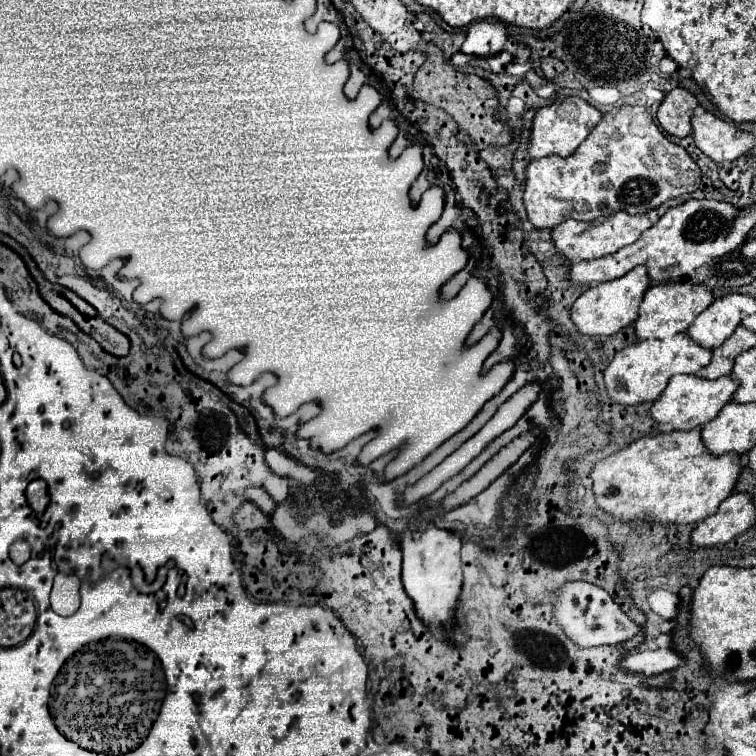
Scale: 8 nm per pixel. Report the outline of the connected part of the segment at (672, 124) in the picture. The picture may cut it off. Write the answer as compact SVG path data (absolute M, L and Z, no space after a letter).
M682 87L672 89L666 93L660 109L658 109L658 123L660 127L674 137L686 137L690 135L690 117L696 109L698 101L692 93L688 93Z

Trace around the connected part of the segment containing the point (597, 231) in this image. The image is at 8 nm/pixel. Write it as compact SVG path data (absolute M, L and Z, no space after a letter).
M612 213L612 217L606 217L602 223L600 221L576 221L576 219L564 219L562 225L556 225L552 229L552 241L556 245L556 251L570 259L570 261L582 261L582 259L596 259L604 257L610 253L616 253L624 245L634 243L642 231L650 227L648 215L628 215L628 213Z

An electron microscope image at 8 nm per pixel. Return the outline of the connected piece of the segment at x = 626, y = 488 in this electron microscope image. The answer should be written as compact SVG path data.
M700 427L692 431L674 431L674 433L660 433L652 437L642 437L620 451L596 461L590 469L592 479L592 491L596 505L610 513L614 519L620 521L648 521L648 523L672 523L672 525L684 525L684 523L700 523L708 515L714 515L720 501L724 501L738 479L740 463L738 455L728 453L714 457L708 453L700 439Z

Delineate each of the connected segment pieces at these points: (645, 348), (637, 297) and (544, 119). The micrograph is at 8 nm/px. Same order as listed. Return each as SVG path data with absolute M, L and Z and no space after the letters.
M685 331L668 335L664 339L638 339L634 344L624 347L614 355L610 365L604 371L604 385L610 401L618 405L638 405L644 401L654 401L666 387L668 379L676 373L696 373L706 367L712 359L712 353L698 343L694 343Z
M640 265L632 271L628 271L624 277L590 287L572 305L572 323L576 325L576 329L582 335L588 335L588 337L614 335L622 327L628 327L638 317L638 305L644 297L644 291L648 289L648 285L650 285L650 281L648 281L646 269L644 269L644 265Z
M558 97L550 105L536 109L532 119L532 131L530 131L530 143L528 143L528 155L532 159L540 159L544 155L560 155L568 157L576 151L576 147L590 135L590 131L598 125L602 119L602 113L586 103L580 97Z

